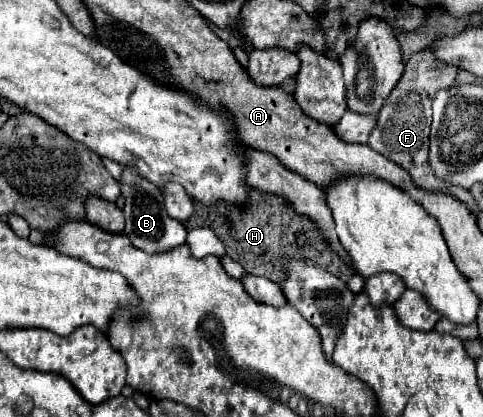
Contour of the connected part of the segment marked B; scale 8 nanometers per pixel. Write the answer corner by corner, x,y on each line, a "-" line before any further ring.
125,168
123,170
123,178
121,178
121,194
125,196
125,236
129,236
131,244
143,252
149,254
161,254
167,250
173,250
177,246
181,246
185,242
187,230
181,222
177,222
175,218
167,216
165,208
163,208
163,192
159,188
155,188
149,180
141,178
135,168

